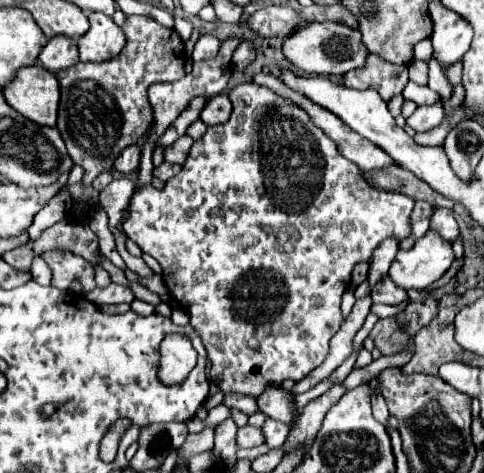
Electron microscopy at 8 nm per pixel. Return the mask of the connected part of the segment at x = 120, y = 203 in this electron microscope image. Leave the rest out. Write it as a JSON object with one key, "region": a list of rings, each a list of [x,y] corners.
{"region":[[[119,177],[115,181],[111,181],[99,197],[99,203],[103,205],[103,209],[109,215],[109,229],[113,231],[113,227],[117,225],[117,221],[121,219],[121,211],[123,207],[129,203],[129,197],[135,189],[135,181],[127,179],[127,177]]]}

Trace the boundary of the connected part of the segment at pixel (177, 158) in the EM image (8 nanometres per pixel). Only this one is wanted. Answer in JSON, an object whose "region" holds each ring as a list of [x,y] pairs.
{"region":[[[189,135],[180,137],[173,143],[173,147],[167,147],[167,149],[164,150],[164,160],[169,163],[179,163],[179,165],[183,165],[185,159],[187,159],[187,155],[189,155],[191,145],[193,145],[193,139],[191,139]]]}

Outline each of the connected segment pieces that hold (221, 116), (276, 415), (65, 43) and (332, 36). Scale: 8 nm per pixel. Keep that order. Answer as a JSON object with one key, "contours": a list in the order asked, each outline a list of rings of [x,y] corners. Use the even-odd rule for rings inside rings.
{"contours":[[[[225,93],[215,95],[211,99],[207,99],[203,111],[201,111],[201,121],[205,125],[219,125],[225,123],[231,115],[231,101]]],[[[283,385],[265,387],[265,391],[255,397],[255,401],[259,405],[259,411],[289,427],[293,427],[295,419],[299,417],[299,409],[295,405],[295,393],[285,389]]],[[[55,35],[53,39],[49,39],[39,55],[39,63],[53,73],[71,67],[77,61],[79,61],[77,41],[65,35]]],[[[325,21],[325,23],[309,23],[309,25],[297,29],[295,33],[291,33],[289,37],[285,37],[283,55],[287,61],[291,61],[295,67],[303,69],[305,73],[331,77],[331,75],[345,75],[351,69],[363,67],[367,47],[363,45],[361,33],[357,29],[343,25],[343,23]]]]}

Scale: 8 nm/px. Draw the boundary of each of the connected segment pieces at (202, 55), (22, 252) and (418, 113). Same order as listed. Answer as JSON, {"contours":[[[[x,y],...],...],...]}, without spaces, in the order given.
{"contours":[[[[201,35],[199,41],[195,43],[195,51],[193,51],[193,61],[203,61],[203,59],[211,59],[219,53],[221,41],[215,35]]],[[[29,241],[21,247],[5,252],[2,258],[18,271],[25,271],[30,270],[35,255],[37,253],[33,249],[33,242]]],[[[437,101],[437,103],[431,103],[431,105],[419,105],[415,109],[415,113],[407,119],[407,125],[413,127],[417,133],[429,131],[443,121],[443,115],[445,115],[443,101]]]]}

